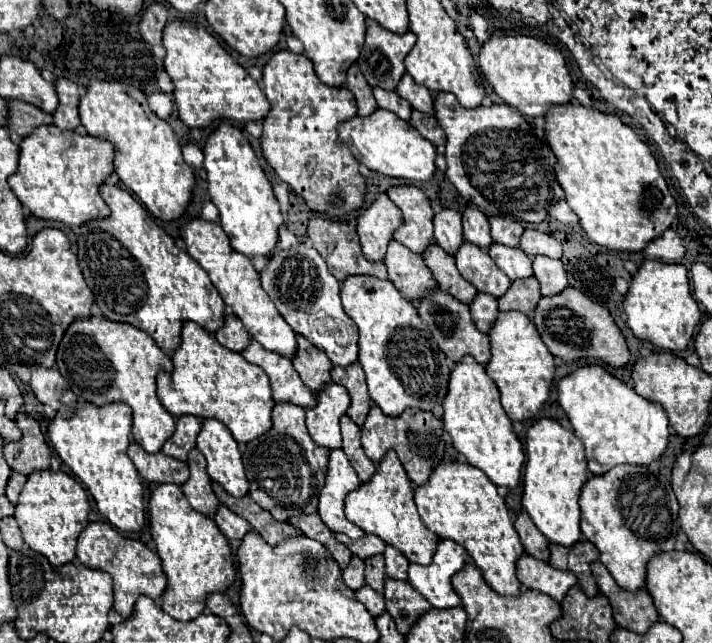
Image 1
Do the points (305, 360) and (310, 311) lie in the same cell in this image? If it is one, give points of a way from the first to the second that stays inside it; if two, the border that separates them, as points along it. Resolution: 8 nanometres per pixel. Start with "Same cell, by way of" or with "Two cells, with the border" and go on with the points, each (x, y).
Two cells, with the border (297, 335), (303, 336), (310, 344), (325, 352), (334, 366)

